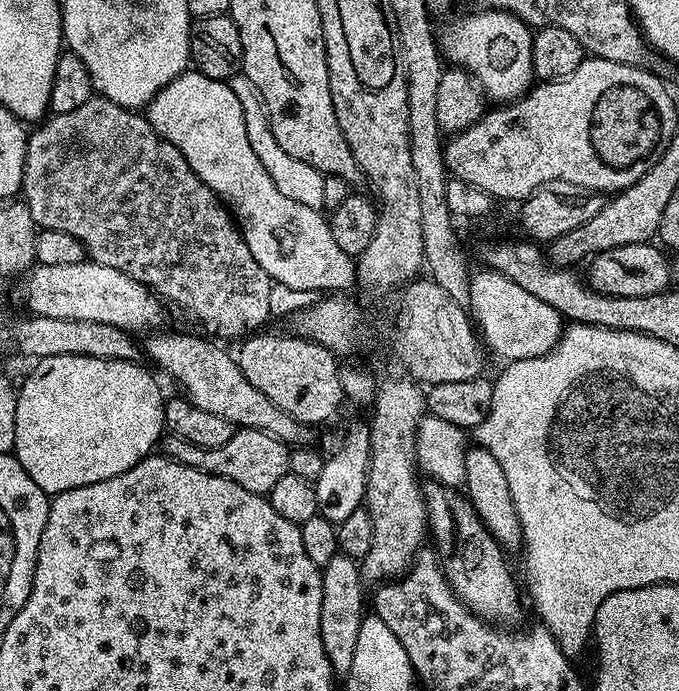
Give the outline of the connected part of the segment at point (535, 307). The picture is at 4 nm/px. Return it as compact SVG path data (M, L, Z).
M489 268L482 270L478 274L473 273L469 279L468 308L483 343L508 362L549 353L560 340L564 329L563 317L501 272Z

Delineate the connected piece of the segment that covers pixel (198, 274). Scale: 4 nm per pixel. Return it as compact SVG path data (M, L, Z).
M94 94L89 100L82 102L82 106L68 111L67 114L49 115L43 123L33 128L36 129L31 129L26 146L22 199L28 205L37 226L50 230L62 230L62 234L72 234L74 238L78 238L78 242L82 242L87 259L102 266L114 266L114 270L122 270L122 274L142 282L147 288L152 289L161 301L169 305L170 303L177 304L190 319L205 324L213 332L209 332L213 337L240 336L239 338L244 338L267 325L264 323L272 312L274 281L268 277L266 270L262 270L262 266L258 266L254 254L250 254L250 246L246 246L244 235L237 228L231 212L220 203L218 197L210 190L210 186L203 184L198 174L190 170L186 158L182 158L180 151L152 129L147 115L131 108L123 108L102 95Z

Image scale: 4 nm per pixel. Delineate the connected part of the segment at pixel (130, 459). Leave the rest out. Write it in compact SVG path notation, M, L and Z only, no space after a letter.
M47 356L44 360L36 360L36 369L29 374L18 388L16 398L16 417L14 418L14 455L16 460L34 478L41 490L49 494L74 490L78 486L90 486L94 482L106 482L106 478L114 478L118 474L126 474L139 460L145 460L153 451L152 448L161 443L164 426L165 393L160 393L160 384L136 360L107 360L106 358L90 358L89 356Z

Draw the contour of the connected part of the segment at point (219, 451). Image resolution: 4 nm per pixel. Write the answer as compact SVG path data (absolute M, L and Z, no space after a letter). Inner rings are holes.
M249 428L239 429L232 435L230 442L217 448L194 446L194 442L186 442L186 438L178 438L171 434L165 435L162 440L163 455L169 456L171 460L177 460L191 468L221 476L230 482L238 482L242 490L261 494L267 494L274 486L274 482L278 482L278 478L282 478L282 474L289 471L289 451L289 445L276 440L270 434L262 434L258 430Z

